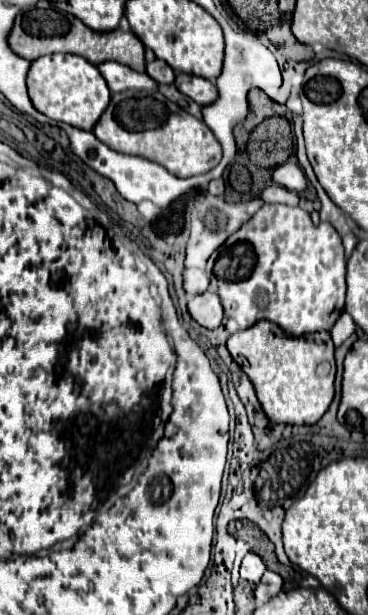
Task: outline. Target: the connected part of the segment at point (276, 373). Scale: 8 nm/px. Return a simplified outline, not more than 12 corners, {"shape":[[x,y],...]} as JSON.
{"shape":[[269,320],[227,350],[271,422],[315,424],[333,400],[333,342]]}

